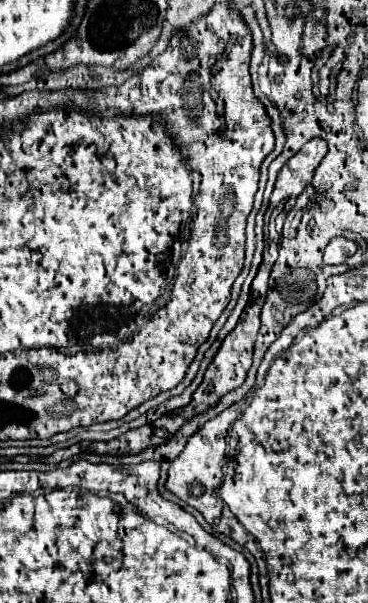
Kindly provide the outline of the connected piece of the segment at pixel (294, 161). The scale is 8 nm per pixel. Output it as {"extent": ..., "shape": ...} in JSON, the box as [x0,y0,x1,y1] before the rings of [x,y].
{"extent":[275,138,327,186],"shape":[[[313,138],[279,172],[275,186],[309,186],[315,168],[327,154],[327,142]]]}

